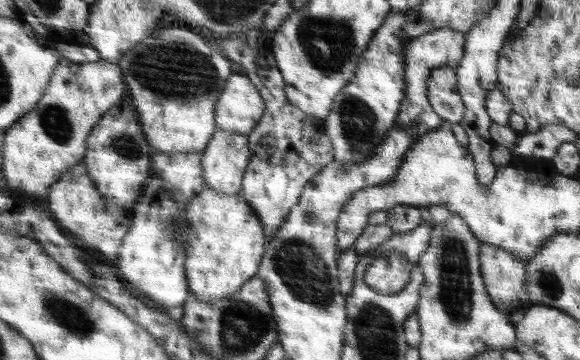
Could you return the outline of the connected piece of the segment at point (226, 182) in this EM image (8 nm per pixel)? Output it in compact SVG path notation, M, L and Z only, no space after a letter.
M218 129L200 161L205 187L224 194L240 194L251 157L249 136Z

